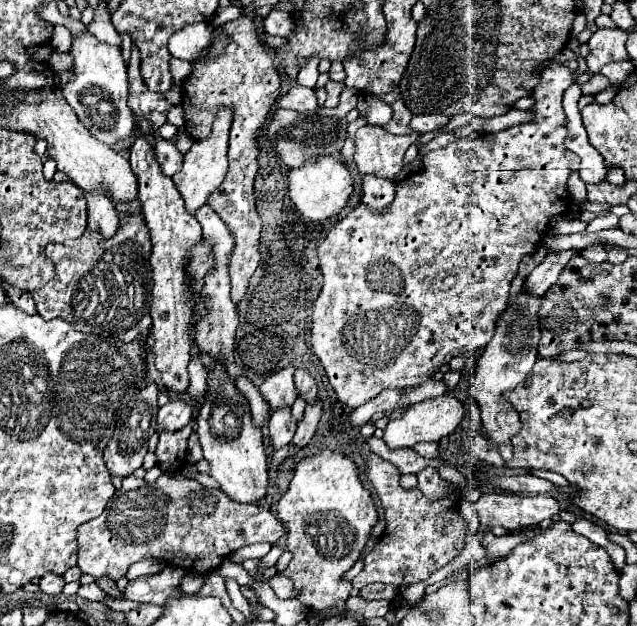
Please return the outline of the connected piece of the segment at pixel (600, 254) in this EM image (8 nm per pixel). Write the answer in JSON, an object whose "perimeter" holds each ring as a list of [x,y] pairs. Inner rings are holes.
{"perimeter":[[[594,243],[586,249],[582,249],[582,255],[588,257],[588,261],[594,261],[594,263],[602,263],[604,261],[604,247],[601,243]]]}

